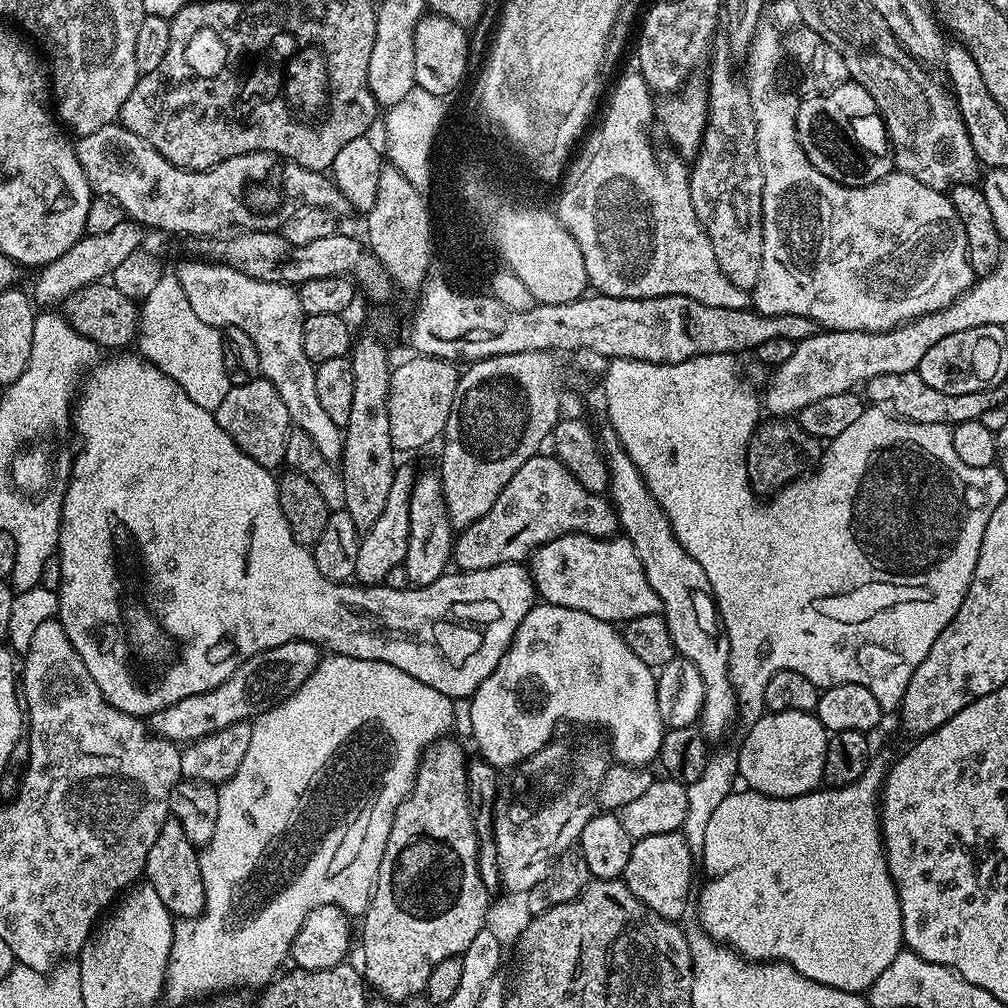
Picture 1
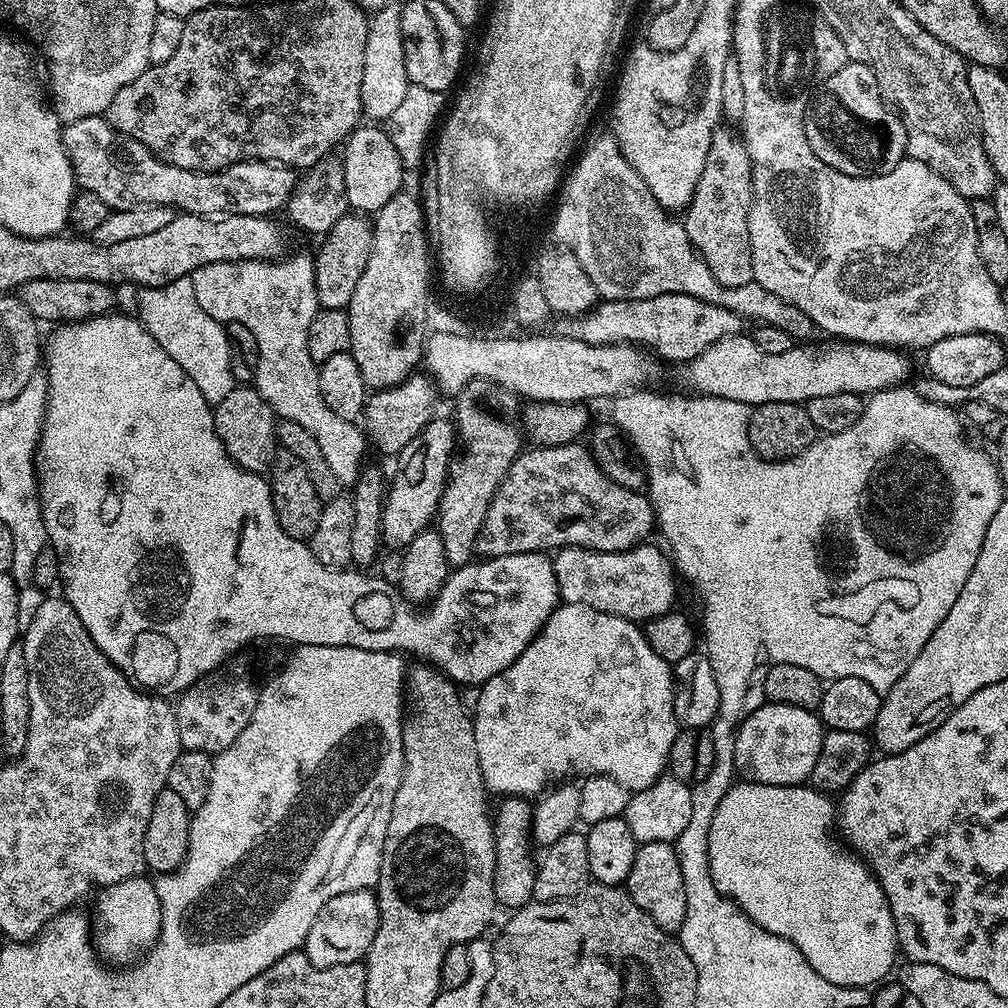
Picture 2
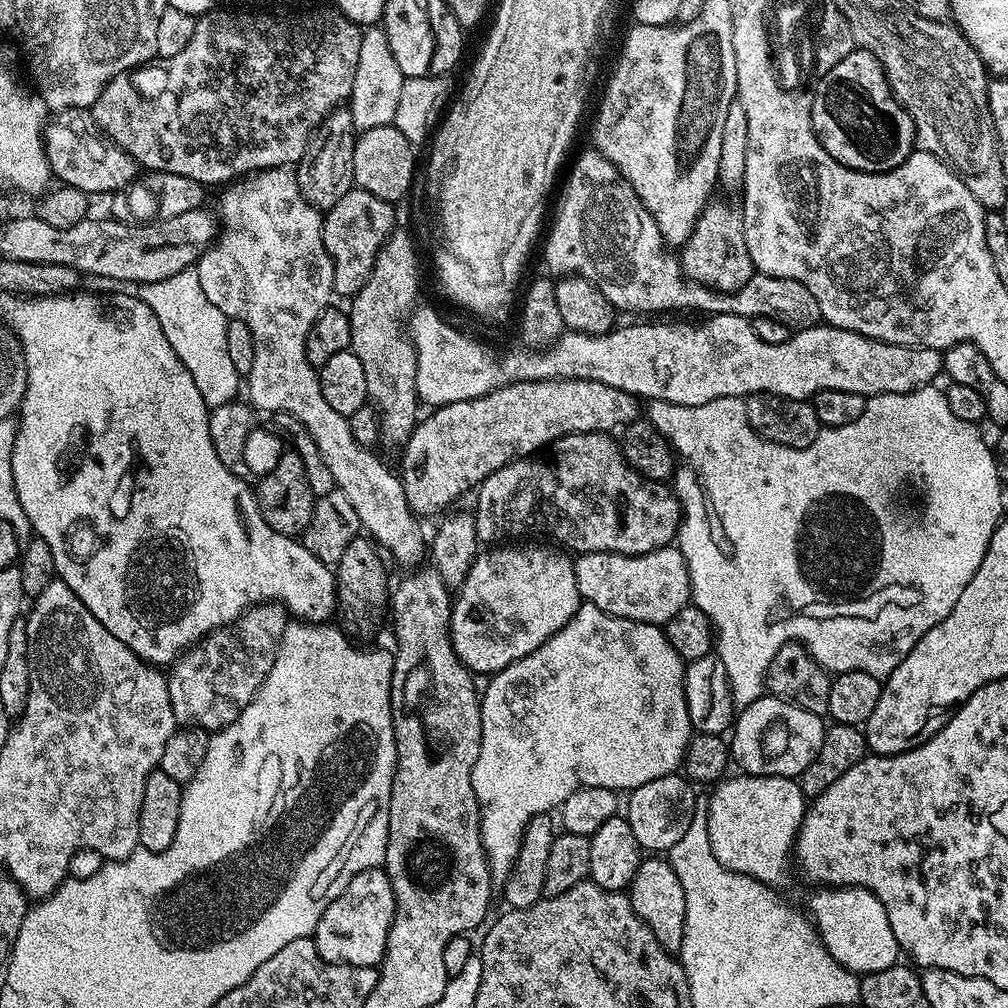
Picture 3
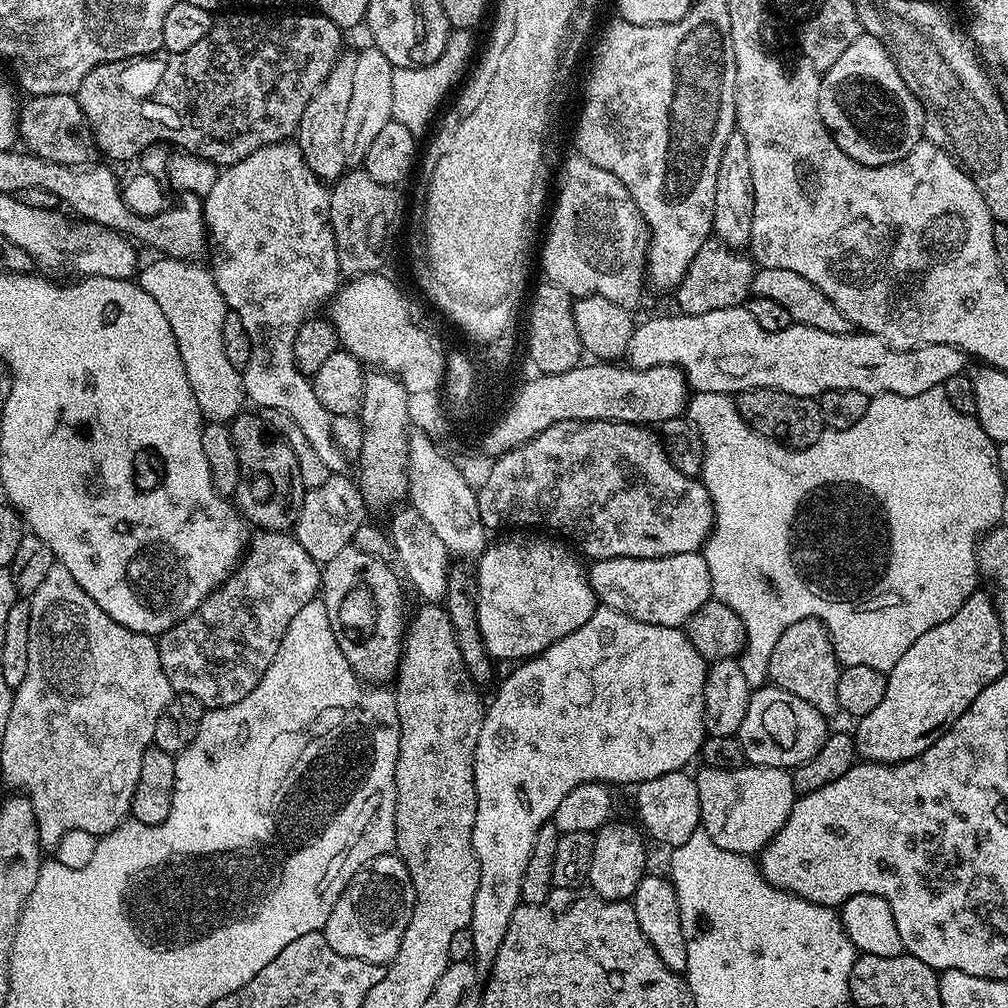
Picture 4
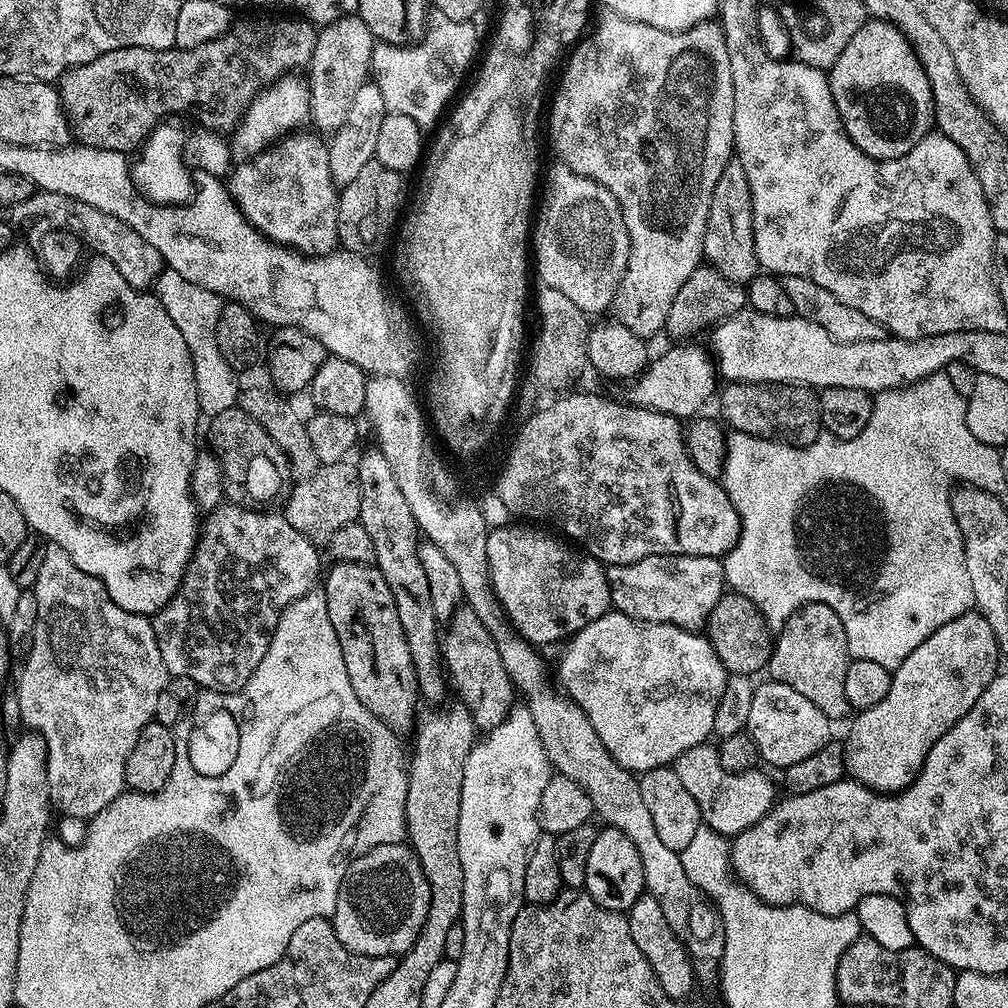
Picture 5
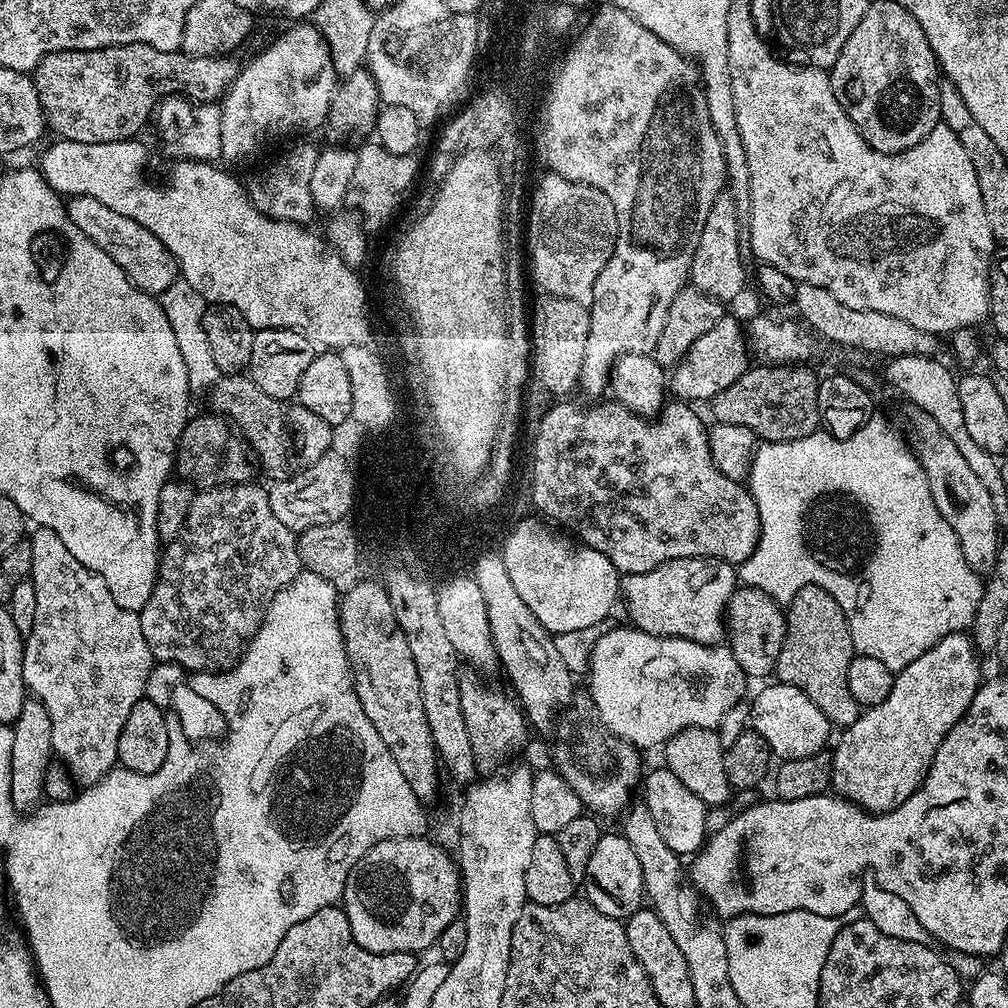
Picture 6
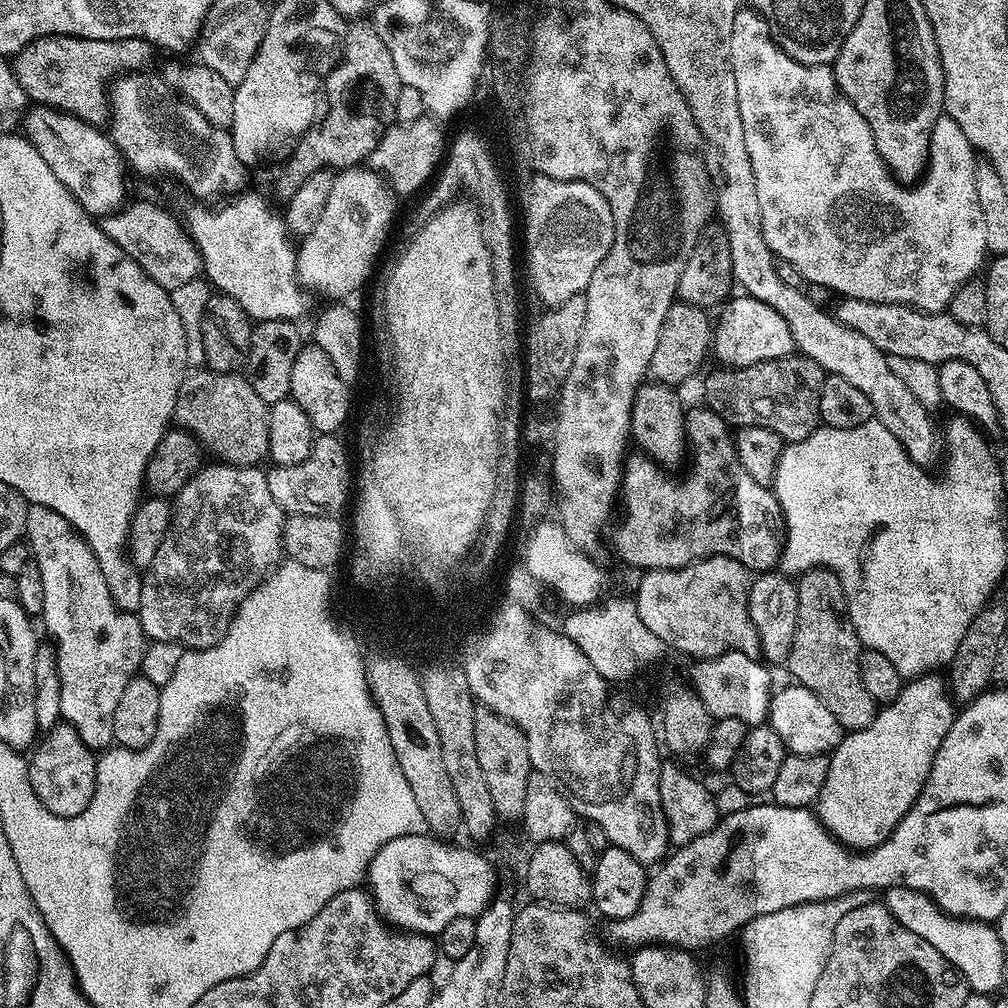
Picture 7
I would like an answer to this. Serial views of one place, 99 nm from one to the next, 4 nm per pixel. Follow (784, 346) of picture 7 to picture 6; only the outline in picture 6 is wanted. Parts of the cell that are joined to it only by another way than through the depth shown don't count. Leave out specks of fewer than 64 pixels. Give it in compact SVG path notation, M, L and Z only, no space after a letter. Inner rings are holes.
M726 314L718 322L718 326L706 330L694 346L690 346L688 353L681 358L680 363L675 365L670 372L670 392L672 392L677 401L680 402L697 402L704 400L710 402L730 382L738 382L742 374L748 371L750 367L750 348L746 343L746 332L738 321L732 317L732 314Z

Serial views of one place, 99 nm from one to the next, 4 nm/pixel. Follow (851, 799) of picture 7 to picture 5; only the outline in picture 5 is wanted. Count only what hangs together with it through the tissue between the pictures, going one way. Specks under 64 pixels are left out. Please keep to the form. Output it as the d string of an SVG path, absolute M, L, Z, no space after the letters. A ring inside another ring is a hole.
M975 610L964 612L954 622L946 622L946 626L938 626L918 650L910 654L894 669L890 682L890 694L878 702L878 706L870 706L859 713L856 721L851 721L852 729L848 732L848 740L843 741L844 761L848 767L847 775L864 784L873 792L891 794L909 788L914 778L922 770L926 754L982 698L982 690L990 686L990 682L998 674L996 668L1002 663L1000 647L994 638L994 630L990 630L990 622L982 618Z

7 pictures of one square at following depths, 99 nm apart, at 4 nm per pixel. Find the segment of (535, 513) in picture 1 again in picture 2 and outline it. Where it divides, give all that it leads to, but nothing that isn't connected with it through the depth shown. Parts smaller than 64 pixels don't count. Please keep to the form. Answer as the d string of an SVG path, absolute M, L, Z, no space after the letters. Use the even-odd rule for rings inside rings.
M573 442L570 444L559 444L553 448L543 446L532 446L532 449L530 448L531 447L521 451L520 456L512 463L510 470L506 474L506 478L502 478L502 482L490 502L490 510L486 510L486 518L482 522L482 530L476 539L476 550L481 557L509 556L510 554L522 554L523 552L547 553L549 550L559 550L563 547L589 548L590 550L598 550L599 552L625 552L631 548L637 548L638 545L645 543L645 541L651 537L648 535L654 532L654 529L657 527L656 510L652 506L651 499L649 499L643 491L615 484L615 482L609 478L609 476L606 476L604 471L596 465L592 453L588 451L583 443Z

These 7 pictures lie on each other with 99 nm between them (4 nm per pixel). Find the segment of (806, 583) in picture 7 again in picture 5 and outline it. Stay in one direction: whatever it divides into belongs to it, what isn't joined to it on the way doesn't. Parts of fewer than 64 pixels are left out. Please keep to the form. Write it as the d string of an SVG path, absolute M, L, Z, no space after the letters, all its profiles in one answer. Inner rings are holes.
M804 604L775 633L772 657L768 659L766 672L771 679L790 686L790 690L798 690L802 698L814 702L814 706L818 706L828 720L847 721L850 716L846 702L849 659L842 618L838 618L838 614L834 614L834 610L825 604Z

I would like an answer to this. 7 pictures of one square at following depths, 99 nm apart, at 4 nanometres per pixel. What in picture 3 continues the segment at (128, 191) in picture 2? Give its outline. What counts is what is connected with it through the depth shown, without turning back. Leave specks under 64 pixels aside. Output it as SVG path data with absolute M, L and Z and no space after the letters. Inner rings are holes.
M71 108L55 113L44 125L44 149L52 175L61 185L89 194L116 192L124 188L138 173L138 165L112 140L105 139L91 111Z

